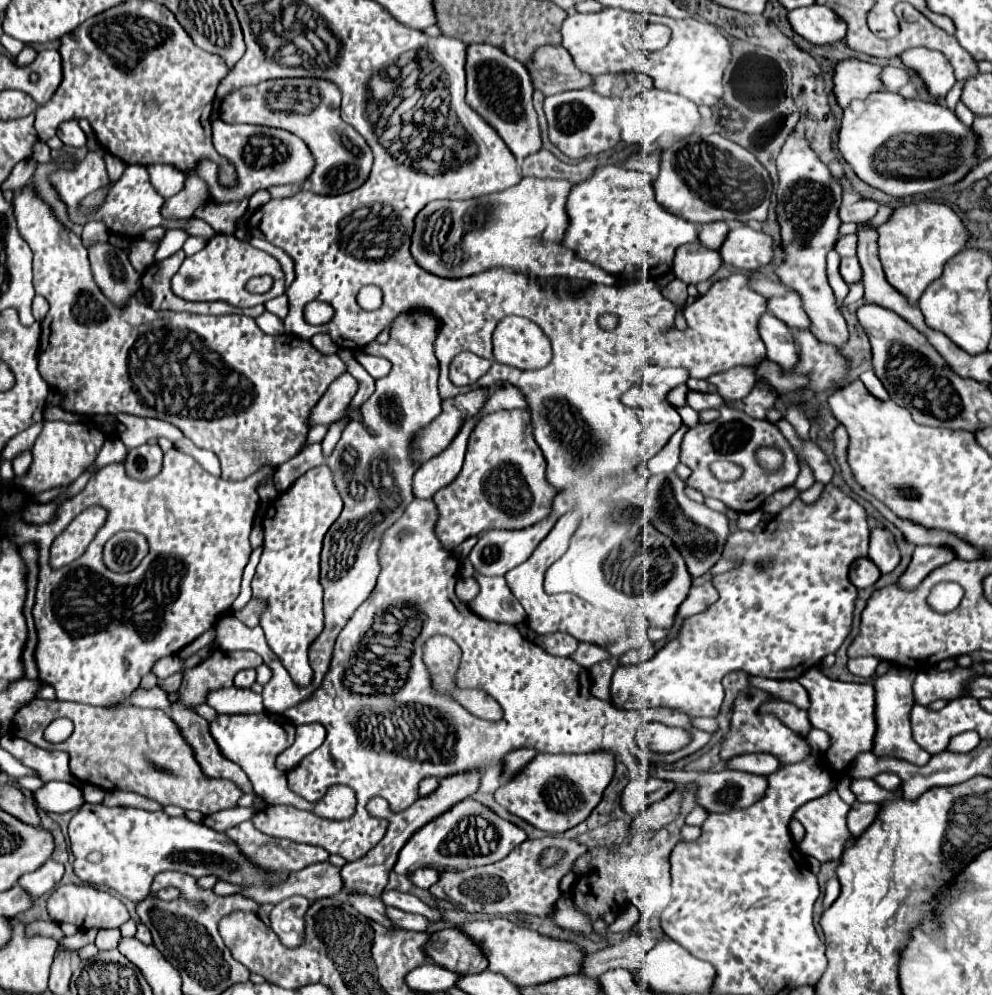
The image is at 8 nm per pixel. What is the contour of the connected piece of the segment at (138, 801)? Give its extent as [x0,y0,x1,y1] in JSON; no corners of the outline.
[105,791,163,811]

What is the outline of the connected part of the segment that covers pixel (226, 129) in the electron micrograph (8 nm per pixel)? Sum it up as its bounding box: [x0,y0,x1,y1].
[197,117,315,203]

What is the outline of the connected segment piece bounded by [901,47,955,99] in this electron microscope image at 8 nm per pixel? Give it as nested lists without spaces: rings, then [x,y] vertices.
[[[915,47],[911,51],[905,51],[901,55],[901,61],[907,69],[915,71],[925,81],[927,91],[937,99],[943,99],[955,85],[953,67],[951,63],[947,63],[945,55],[939,55],[939,51]]]

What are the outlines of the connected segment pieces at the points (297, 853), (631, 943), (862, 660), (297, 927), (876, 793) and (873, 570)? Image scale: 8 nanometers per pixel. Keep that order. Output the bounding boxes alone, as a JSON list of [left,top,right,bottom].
[[225,821,329,873],[583,931,669,977],[847,657,879,679],[269,897,311,947],[849,779,899,803],[849,559,881,589]]

